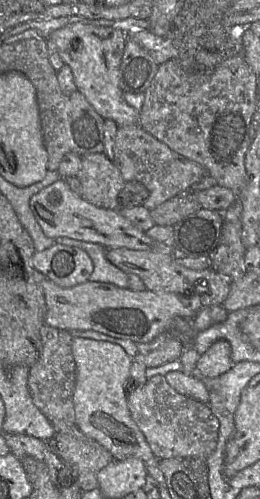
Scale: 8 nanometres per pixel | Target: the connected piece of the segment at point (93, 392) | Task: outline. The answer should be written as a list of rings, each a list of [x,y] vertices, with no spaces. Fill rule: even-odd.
[[[74,337],[72,350],[76,363],[75,425],[85,436],[108,450],[114,460],[135,457],[141,459],[146,467],[157,465],[159,459],[153,455],[128,409],[126,383],[133,358],[119,345],[82,337]]]

